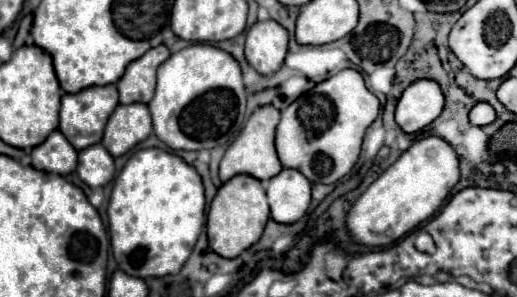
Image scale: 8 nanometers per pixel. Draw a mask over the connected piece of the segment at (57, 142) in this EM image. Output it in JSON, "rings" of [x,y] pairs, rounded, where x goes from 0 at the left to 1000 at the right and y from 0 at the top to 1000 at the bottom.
{"rings":[[[104,438],[81,485],[62,505],[58,525],[66,566],[128,593],[147,566],[151,512],[128,471],[128,458],[120,458],[116,438]]]}

